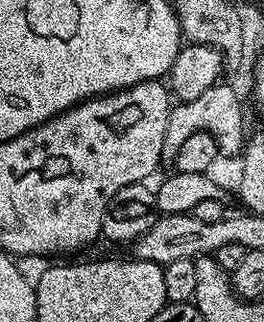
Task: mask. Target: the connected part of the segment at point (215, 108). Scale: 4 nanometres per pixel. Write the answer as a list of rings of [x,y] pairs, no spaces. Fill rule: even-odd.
[[[217,84],[206,88],[202,96],[195,100],[173,105],[168,111],[168,123],[166,124],[166,140],[162,140],[162,159],[165,163],[175,163],[178,156],[178,148],[182,143],[194,136],[194,132],[210,132],[218,136],[220,153],[226,159],[241,153],[246,145],[246,133],[244,134],[244,110],[240,107],[240,98],[225,84]]]

